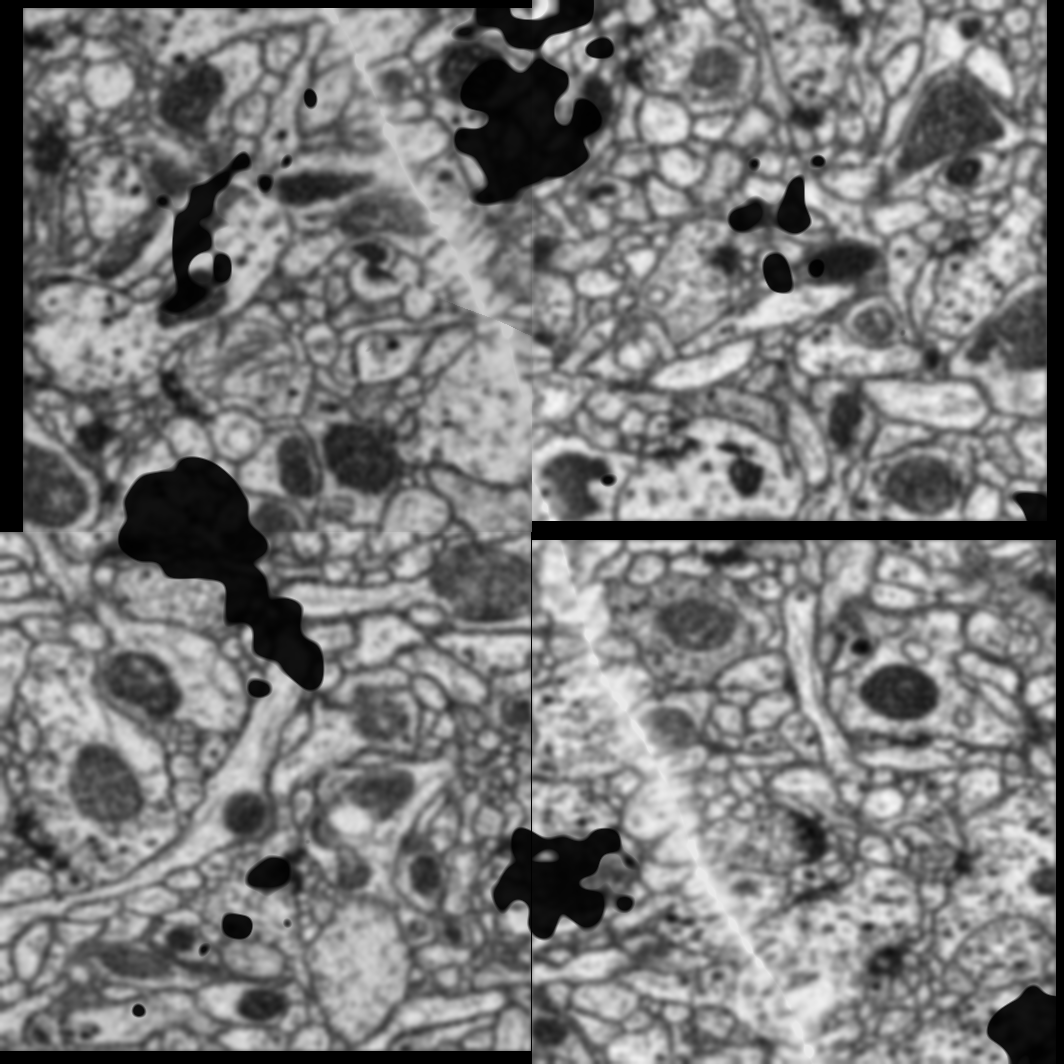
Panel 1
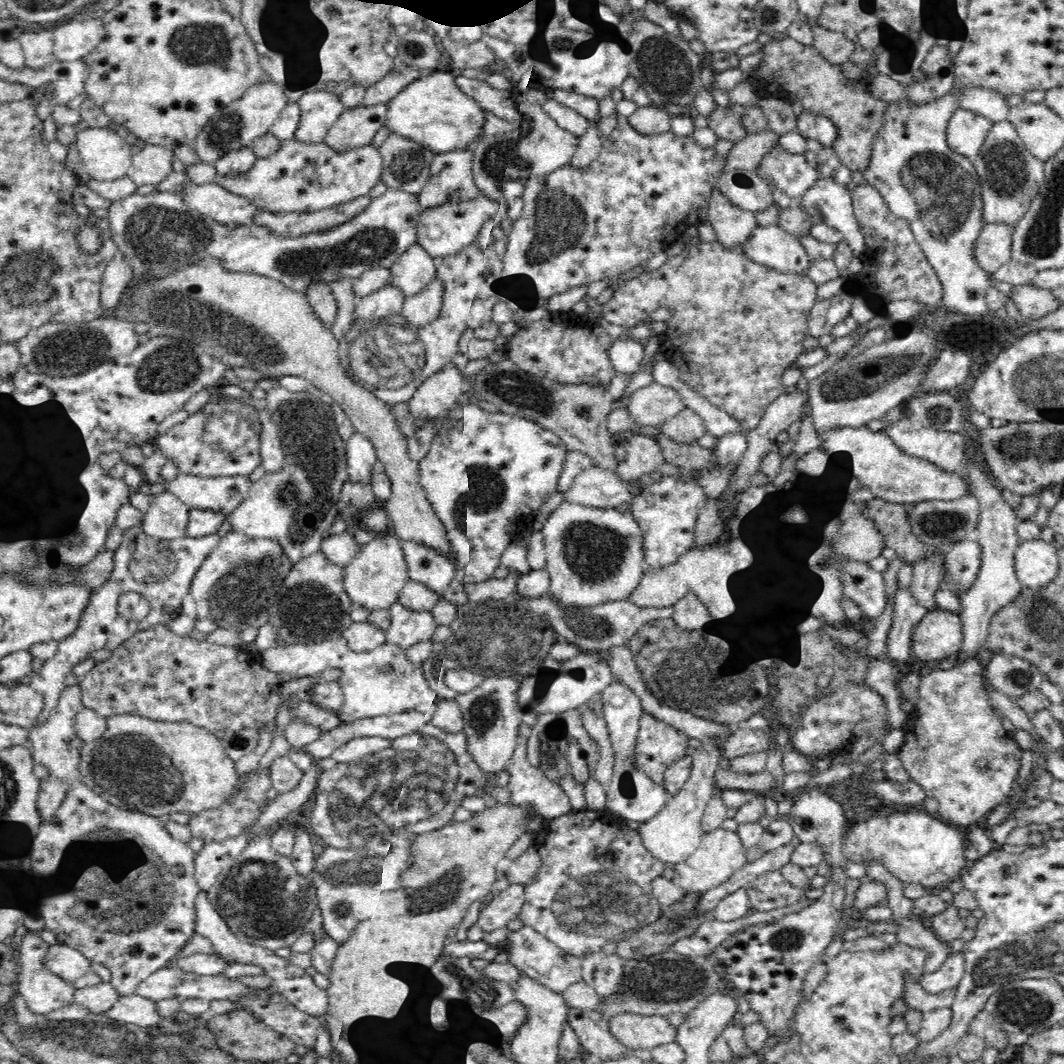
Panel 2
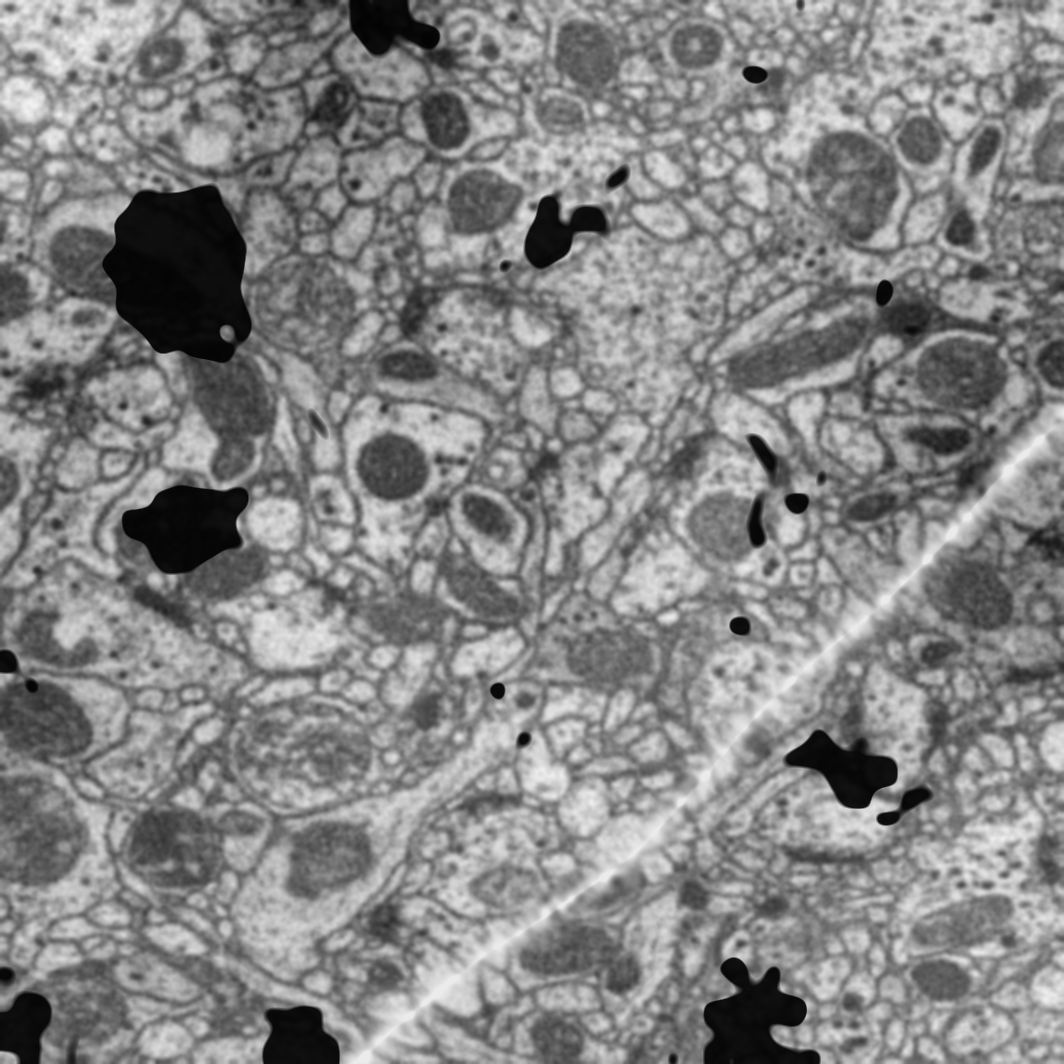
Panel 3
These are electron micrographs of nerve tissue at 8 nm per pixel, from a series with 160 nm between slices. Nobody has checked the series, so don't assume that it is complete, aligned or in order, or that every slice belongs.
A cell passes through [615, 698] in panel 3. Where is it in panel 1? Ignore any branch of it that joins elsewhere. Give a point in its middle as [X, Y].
[649, 816]

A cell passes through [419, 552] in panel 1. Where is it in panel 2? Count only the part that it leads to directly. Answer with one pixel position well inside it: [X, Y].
[409, 628]

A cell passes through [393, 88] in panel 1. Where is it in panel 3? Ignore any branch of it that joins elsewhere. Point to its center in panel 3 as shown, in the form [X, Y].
[329, 99]

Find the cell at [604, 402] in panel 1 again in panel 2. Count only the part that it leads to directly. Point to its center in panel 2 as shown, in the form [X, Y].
[644, 456]

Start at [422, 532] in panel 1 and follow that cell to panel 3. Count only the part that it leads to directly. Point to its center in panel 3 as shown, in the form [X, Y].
[333, 503]

